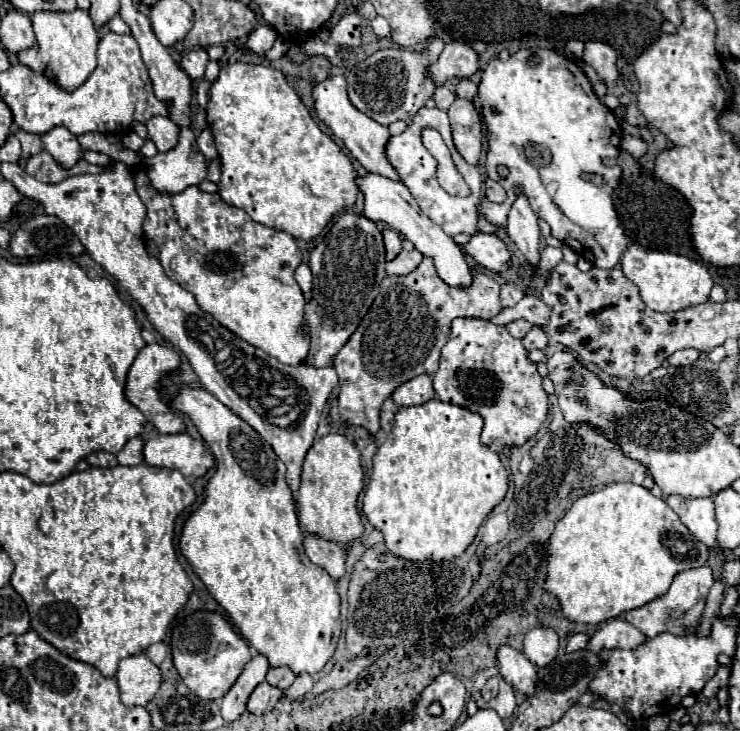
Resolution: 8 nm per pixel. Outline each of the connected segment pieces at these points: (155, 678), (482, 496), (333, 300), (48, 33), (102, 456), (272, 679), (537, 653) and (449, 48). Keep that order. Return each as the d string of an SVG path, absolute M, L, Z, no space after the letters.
M138 654L120 660L116 680L120 686L120 700L126 706L146 706L160 688L162 676L160 668L152 664L146 654Z
M432 398L420 406L400 408L388 440L374 456L372 476L362 500L368 522L384 534L386 548L412 562L454 560L474 540L482 520L500 504L508 492L508 472L498 454L480 442L482 418L466 408Z
M346 212L344 216L340 216L336 220L336 224L330 228L330 232L326 236L326 244L318 244L312 250L310 270L316 278L316 282L314 282L314 290L312 290L312 300L306 304L306 322L310 326L310 354L306 358L306 364L312 364L312 366L332 364L338 350L352 336L358 322L362 320L362 316L368 312L374 298L378 296L378 286L386 278L384 264L386 264L386 260L384 260L382 232L378 230L376 222L372 222L366 216L356 214L356 212Z
M76 8L74 12L34 12L30 18L34 24L36 44L18 54L20 64L34 72L54 74L66 90L74 90L84 84L96 68L96 46L100 40L90 14Z
M92 452L92 454L86 458L86 462L88 462L90 466L100 466L100 468L108 468L108 466L116 466L116 464L118 464L118 462L116 462L116 456L110 454L110 452Z
M280 666L280 668L270 668L268 670L268 674L266 674L266 682L268 684L272 684L272 686L276 686L276 688L280 688L280 690L286 690L286 688L290 688L292 686L292 682L294 682L294 674L292 674L292 670L290 668L286 668L286 666Z
M534 626L524 636L524 654L536 666L550 664L558 654L558 634L548 626Z
M452 40L446 44L436 64L428 66L428 78L436 86L444 86L448 80L472 78L478 70L480 70L478 52L470 44Z

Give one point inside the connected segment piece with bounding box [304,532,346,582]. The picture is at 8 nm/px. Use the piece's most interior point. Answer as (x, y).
(332, 557)

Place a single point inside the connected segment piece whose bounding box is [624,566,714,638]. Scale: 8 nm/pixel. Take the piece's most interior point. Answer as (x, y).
(679, 610)

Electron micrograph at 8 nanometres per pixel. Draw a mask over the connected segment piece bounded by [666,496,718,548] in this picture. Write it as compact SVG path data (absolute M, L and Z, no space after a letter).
M668 496L666 504L680 516L684 526L706 546L716 546L718 522L714 518L712 498L682 498Z

